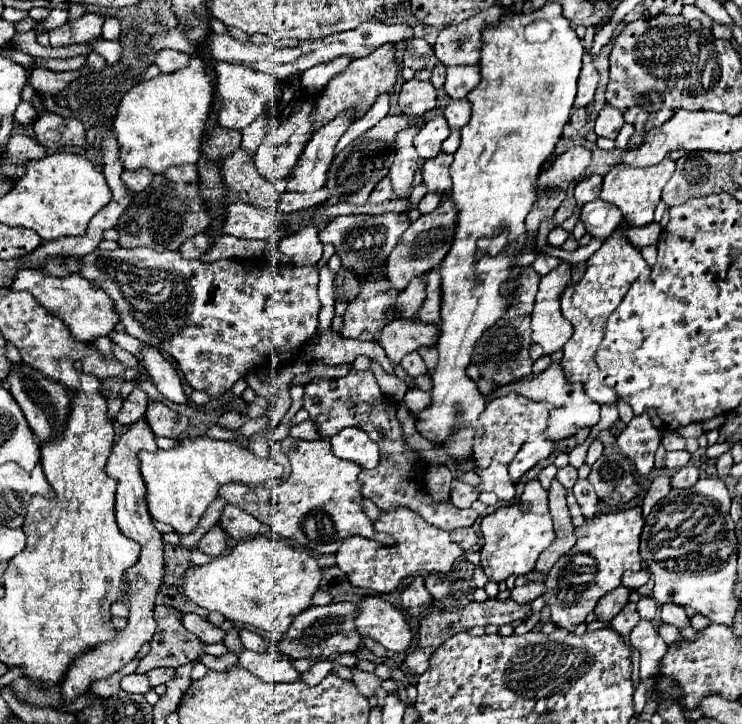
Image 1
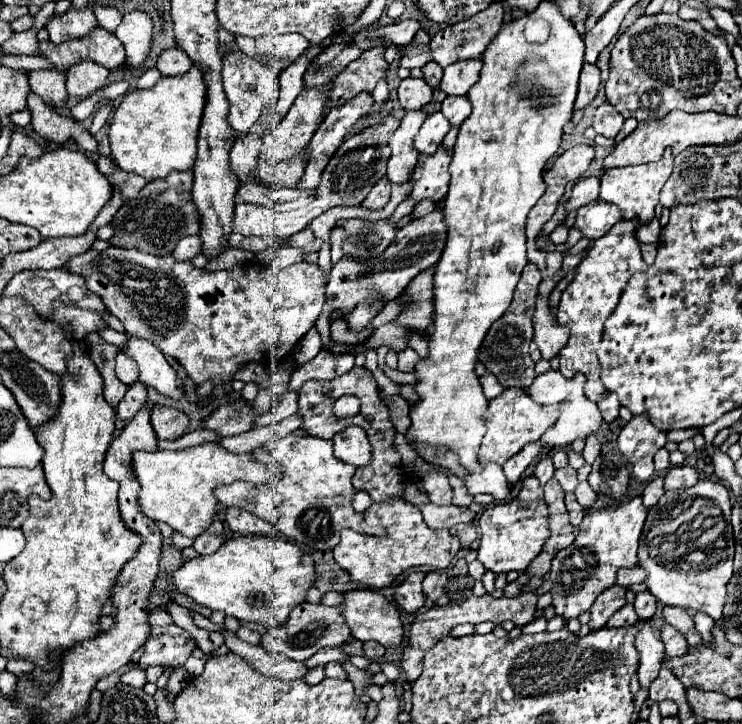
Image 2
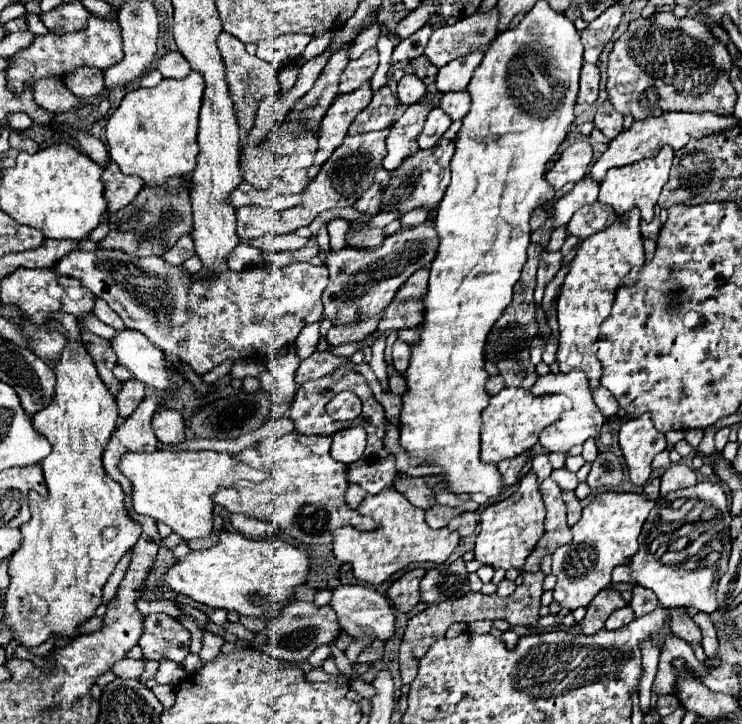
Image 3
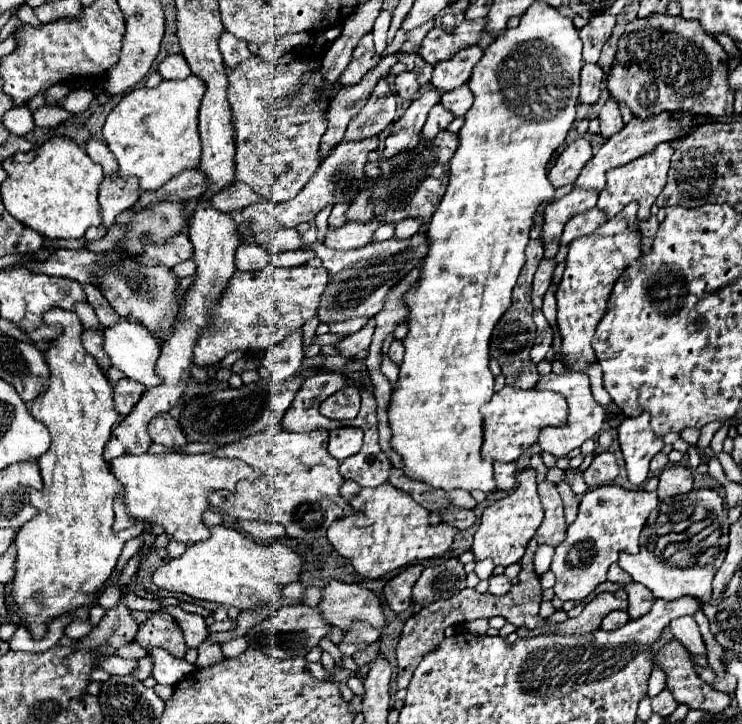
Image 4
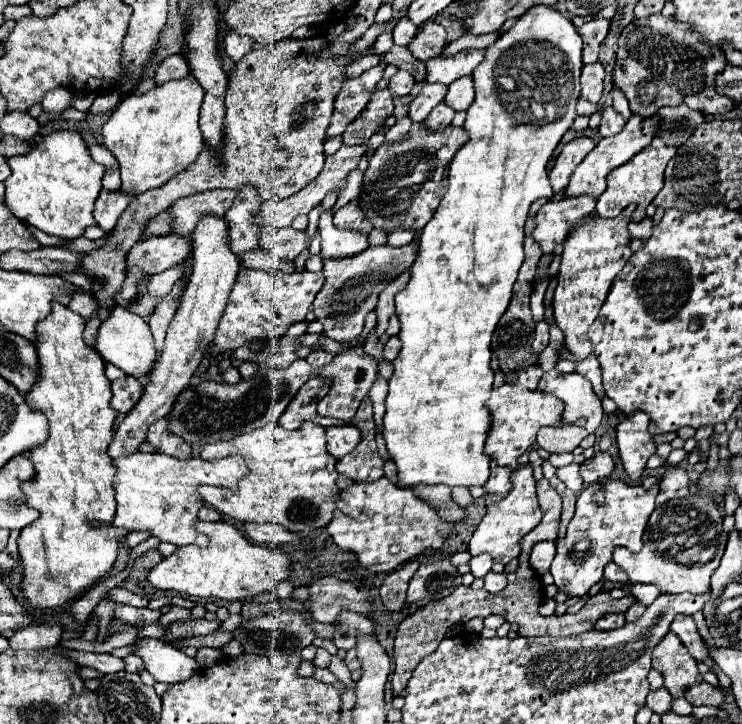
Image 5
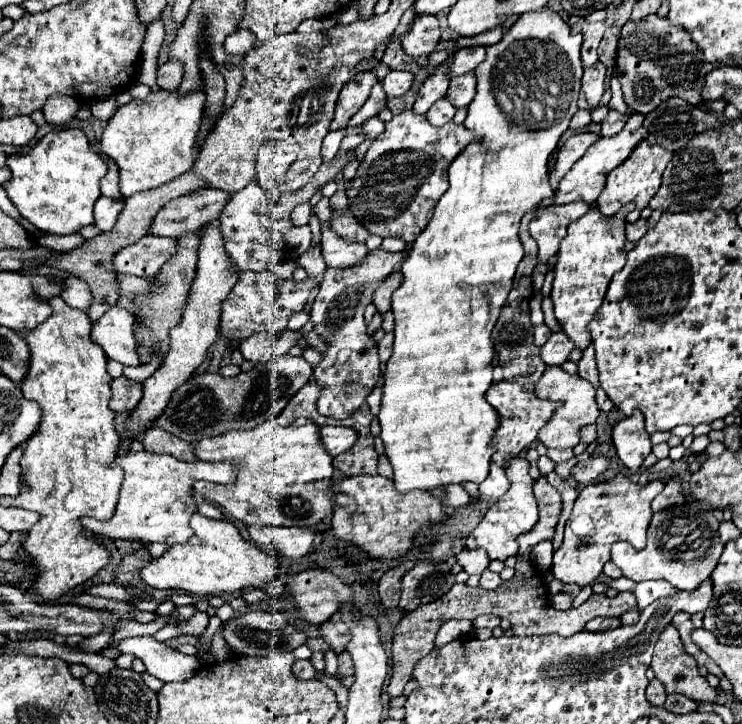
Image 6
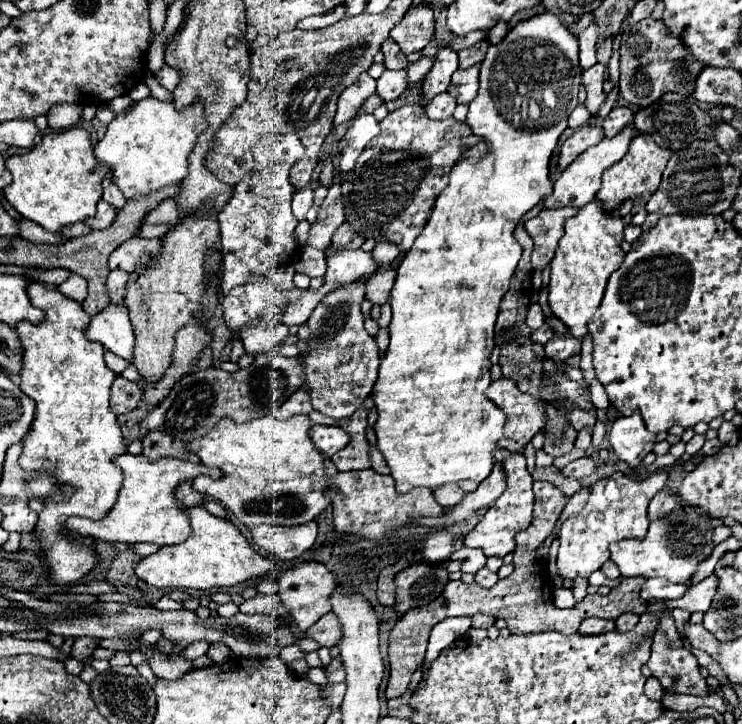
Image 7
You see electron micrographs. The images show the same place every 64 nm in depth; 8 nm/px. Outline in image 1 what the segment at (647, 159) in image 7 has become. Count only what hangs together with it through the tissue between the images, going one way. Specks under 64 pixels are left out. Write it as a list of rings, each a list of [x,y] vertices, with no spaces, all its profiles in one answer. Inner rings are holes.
[[[668,156],[660,164],[646,166],[646,168],[624,168],[624,166],[614,166],[606,176],[604,176],[604,186],[600,192],[600,198],[604,202],[614,204],[622,216],[624,222],[630,226],[646,226],[654,220],[654,210],[660,202],[662,188],[666,182],[672,178],[674,172],[674,160]]]

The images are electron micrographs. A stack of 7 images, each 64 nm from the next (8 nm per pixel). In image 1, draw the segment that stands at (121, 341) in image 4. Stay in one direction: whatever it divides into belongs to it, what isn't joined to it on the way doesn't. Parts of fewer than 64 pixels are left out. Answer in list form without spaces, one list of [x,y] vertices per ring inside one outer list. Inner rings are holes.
[[[152,346],[144,348],[142,356],[144,356],[142,364],[146,366],[148,378],[160,390],[160,394],[164,398],[168,398],[170,402],[188,404],[188,396],[184,394],[182,380],[180,380],[178,372],[172,368],[172,364],[156,348],[152,348]]]

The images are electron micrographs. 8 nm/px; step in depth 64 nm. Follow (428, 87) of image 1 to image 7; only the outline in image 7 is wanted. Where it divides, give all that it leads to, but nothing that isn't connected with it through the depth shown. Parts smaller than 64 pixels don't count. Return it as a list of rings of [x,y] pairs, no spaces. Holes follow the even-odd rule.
[[[386,70],[378,78],[376,92],[388,102],[388,100],[396,100],[406,90],[406,86],[408,86],[406,70]]]

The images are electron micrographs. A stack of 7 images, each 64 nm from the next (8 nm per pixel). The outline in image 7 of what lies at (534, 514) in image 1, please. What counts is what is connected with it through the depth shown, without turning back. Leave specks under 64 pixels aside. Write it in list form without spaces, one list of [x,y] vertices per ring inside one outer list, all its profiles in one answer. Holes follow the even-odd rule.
[[[508,454],[502,462],[502,468],[506,472],[508,486],[504,494],[494,502],[494,506],[484,514],[484,518],[476,524],[476,528],[464,538],[464,544],[470,548],[484,550],[486,556],[500,556],[514,552],[516,542],[514,536],[520,530],[526,530],[532,524],[532,508],[534,508],[534,492],[532,492],[532,476],[526,470],[526,458],[522,454]]]

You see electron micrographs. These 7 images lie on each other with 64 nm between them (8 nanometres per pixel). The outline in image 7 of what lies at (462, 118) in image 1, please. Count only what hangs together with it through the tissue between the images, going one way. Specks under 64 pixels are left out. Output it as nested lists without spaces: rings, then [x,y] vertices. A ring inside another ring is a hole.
[[[472,66],[468,70],[454,72],[448,94],[452,94],[452,98],[458,104],[470,104],[470,100],[476,98],[476,94],[478,94],[478,68],[480,66]]]

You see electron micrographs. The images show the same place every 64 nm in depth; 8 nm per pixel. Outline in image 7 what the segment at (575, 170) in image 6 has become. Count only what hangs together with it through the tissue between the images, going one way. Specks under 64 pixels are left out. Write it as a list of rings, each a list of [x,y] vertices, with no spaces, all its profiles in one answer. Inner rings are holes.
[[[634,122],[624,128],[624,132],[620,132],[620,136],[614,136],[614,138],[604,138],[600,144],[588,148],[584,154],[580,154],[562,174],[560,178],[554,182],[554,192],[552,196],[548,196],[544,200],[546,208],[564,208],[564,206],[584,206],[588,204],[592,198],[596,198],[598,190],[600,190],[600,182],[602,182],[602,172],[608,170],[612,164],[616,164],[618,160],[622,160],[628,152],[628,146],[630,146],[630,140],[638,136],[638,130],[634,128]]]

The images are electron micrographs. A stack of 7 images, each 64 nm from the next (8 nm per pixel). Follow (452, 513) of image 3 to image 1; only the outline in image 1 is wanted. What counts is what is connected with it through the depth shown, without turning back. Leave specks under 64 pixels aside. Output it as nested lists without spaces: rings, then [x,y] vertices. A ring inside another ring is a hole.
[[[350,370],[344,378],[336,380],[314,380],[304,386],[304,410],[308,410],[310,418],[316,422],[320,436],[330,438],[340,430],[354,426],[364,430],[374,442],[378,442],[382,452],[382,462],[374,470],[362,470],[360,484],[364,498],[370,498],[380,510],[396,510],[396,508],[410,508],[418,512],[428,524],[442,528],[442,530],[456,530],[474,526],[478,514],[472,508],[460,510],[450,500],[434,500],[424,488],[424,468],[426,462],[416,454],[414,448],[408,446],[402,424],[396,418],[396,402],[386,398],[376,384],[376,378],[370,370]]]

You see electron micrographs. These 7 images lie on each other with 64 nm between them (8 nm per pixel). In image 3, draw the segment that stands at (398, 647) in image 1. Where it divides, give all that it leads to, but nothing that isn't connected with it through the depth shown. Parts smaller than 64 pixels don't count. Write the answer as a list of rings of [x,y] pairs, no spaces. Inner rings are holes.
[[[338,586],[332,590],[330,606],[336,610],[342,630],[346,630],[346,634],[350,634],[354,638],[372,634],[374,638],[386,642],[396,634],[396,624],[394,624],[396,616],[392,612],[388,598],[370,586]]]

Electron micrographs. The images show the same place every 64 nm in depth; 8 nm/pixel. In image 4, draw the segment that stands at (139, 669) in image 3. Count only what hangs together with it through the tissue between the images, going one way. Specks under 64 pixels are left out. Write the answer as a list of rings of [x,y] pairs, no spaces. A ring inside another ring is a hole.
[[[110,656],[108,662],[102,662],[102,670],[108,674],[132,674],[138,668],[138,660],[124,660],[120,656]]]

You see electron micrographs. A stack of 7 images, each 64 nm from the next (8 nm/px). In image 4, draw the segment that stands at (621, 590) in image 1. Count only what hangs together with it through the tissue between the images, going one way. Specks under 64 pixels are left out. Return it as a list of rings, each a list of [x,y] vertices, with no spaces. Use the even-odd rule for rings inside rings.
[[[602,592],[596,594],[586,606],[584,612],[578,618],[570,618],[562,624],[556,626],[556,634],[588,634],[600,628],[602,620],[606,614],[610,614],[612,610],[626,610],[628,604],[624,600],[618,600],[614,594],[610,592]]]

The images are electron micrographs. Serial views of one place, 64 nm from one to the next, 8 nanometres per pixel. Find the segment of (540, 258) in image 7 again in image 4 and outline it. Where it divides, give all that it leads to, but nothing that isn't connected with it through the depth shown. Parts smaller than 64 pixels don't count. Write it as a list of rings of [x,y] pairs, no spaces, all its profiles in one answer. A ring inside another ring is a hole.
[[[574,188],[570,194],[562,196],[560,200],[554,200],[546,206],[544,210],[544,228],[542,228],[542,242],[554,240],[562,236],[562,230],[566,226],[566,222],[596,206],[598,200],[598,192],[596,190],[582,190],[582,188]]]

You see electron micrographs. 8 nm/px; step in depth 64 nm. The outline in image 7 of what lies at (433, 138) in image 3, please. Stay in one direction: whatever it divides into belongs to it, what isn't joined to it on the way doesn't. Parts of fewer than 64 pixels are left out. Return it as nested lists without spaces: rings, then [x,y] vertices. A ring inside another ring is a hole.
[[[444,92],[444,94],[438,94],[436,100],[432,100],[426,106],[426,114],[432,120],[446,120],[454,114],[454,108],[456,108],[456,100],[448,92]]]

